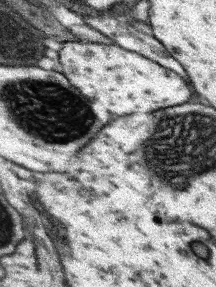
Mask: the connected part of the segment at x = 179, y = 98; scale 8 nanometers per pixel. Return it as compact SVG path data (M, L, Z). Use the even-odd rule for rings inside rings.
M71 41L61 51L63 71L87 97L101 99L107 103L109 111L115 115L133 113L153 113L165 107L175 107L189 103L193 99L191 85L175 71L159 65L157 61L143 57L141 53L131 53L119 45L99 45L99 43L77 43Z

